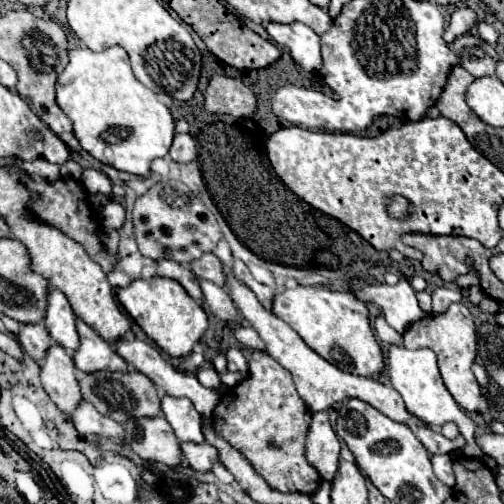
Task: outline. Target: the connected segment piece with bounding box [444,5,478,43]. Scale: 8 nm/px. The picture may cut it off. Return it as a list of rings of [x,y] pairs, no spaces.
[[[458,5],[452,15],[450,15],[450,25],[444,33],[444,41],[446,43],[452,43],[458,35],[470,31],[474,25],[476,25],[476,19],[478,19],[478,13],[468,7],[468,5]]]

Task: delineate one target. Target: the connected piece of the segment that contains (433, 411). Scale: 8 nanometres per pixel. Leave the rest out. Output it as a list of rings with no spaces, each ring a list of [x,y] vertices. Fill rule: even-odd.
[[[392,345],[390,351],[388,351],[388,373],[390,373],[392,387],[404,397],[404,403],[406,403],[410,413],[420,417],[430,427],[438,427],[438,425],[444,425],[448,421],[456,423],[460,433],[462,433],[462,437],[466,439],[464,455],[472,457],[472,459],[482,459],[484,453],[474,443],[476,423],[468,417],[468,413],[452,399],[450,391],[444,387],[444,381],[440,377],[434,351],[428,351],[428,349],[406,349],[406,347]]]

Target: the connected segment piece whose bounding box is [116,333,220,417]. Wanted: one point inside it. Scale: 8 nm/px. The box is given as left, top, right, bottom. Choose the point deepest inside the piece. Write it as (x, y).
(146, 358)

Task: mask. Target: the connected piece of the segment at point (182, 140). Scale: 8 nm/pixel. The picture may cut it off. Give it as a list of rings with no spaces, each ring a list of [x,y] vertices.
[[[174,135],[174,143],[170,147],[170,157],[176,163],[190,163],[198,159],[196,141],[190,135]]]

